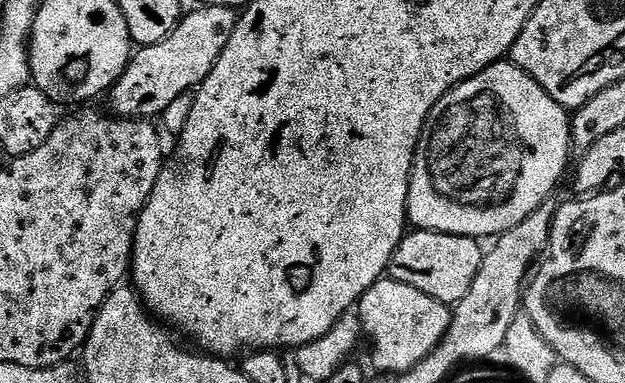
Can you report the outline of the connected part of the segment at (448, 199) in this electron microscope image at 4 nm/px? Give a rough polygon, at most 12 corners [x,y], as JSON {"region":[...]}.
{"region":[[512,60],[435,103],[414,230],[496,239],[554,196],[570,110]]}

